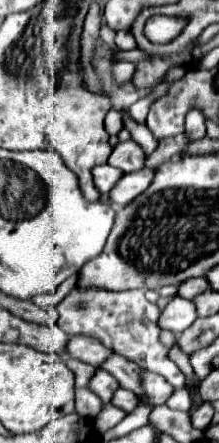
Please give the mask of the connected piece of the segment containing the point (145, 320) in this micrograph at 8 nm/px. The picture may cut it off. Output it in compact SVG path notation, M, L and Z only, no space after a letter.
M75 286L59 304L59 322L57 326L69 334L85 334L97 338L105 348L133 358L135 364L147 368L149 372L161 374L173 388L185 386L185 374L169 360L167 348L159 342L159 308L145 298L143 290L125 290L125 292L111 292L105 288L81 288Z

